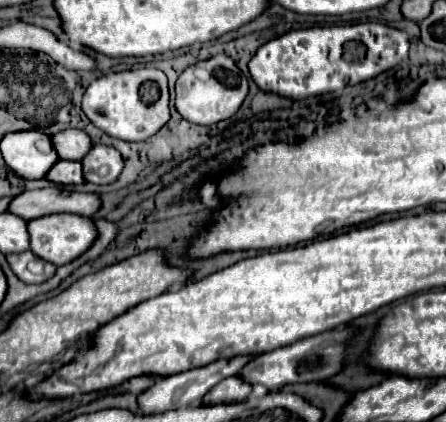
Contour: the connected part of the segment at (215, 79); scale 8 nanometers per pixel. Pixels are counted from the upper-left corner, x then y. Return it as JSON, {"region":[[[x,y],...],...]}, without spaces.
{"region":[[[216,55],[188,67],[176,81],[176,109],[184,119],[198,125],[218,123],[232,117],[248,95],[248,77],[236,67],[228,55]]]}

